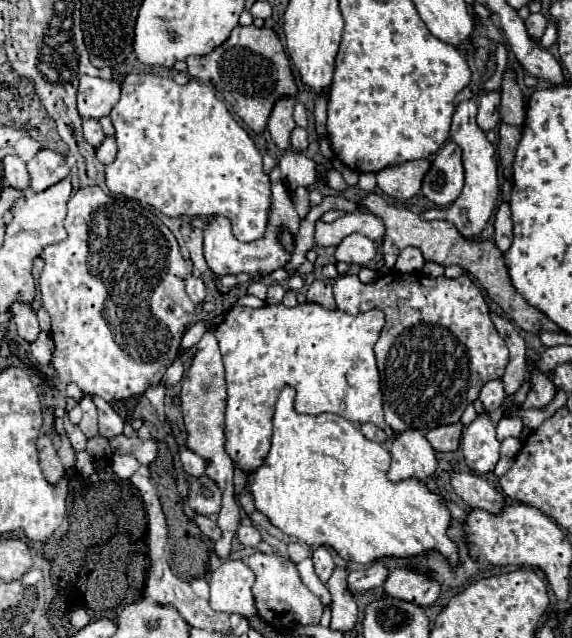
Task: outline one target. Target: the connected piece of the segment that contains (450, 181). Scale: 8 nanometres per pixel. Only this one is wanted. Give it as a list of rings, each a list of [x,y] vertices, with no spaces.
[[[444,143],[422,181],[422,193],[440,207],[450,205],[464,187],[462,151],[456,143]]]

